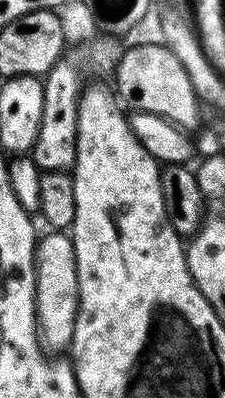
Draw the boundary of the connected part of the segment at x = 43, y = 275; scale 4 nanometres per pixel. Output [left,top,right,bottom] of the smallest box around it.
[34,231,78,352]

